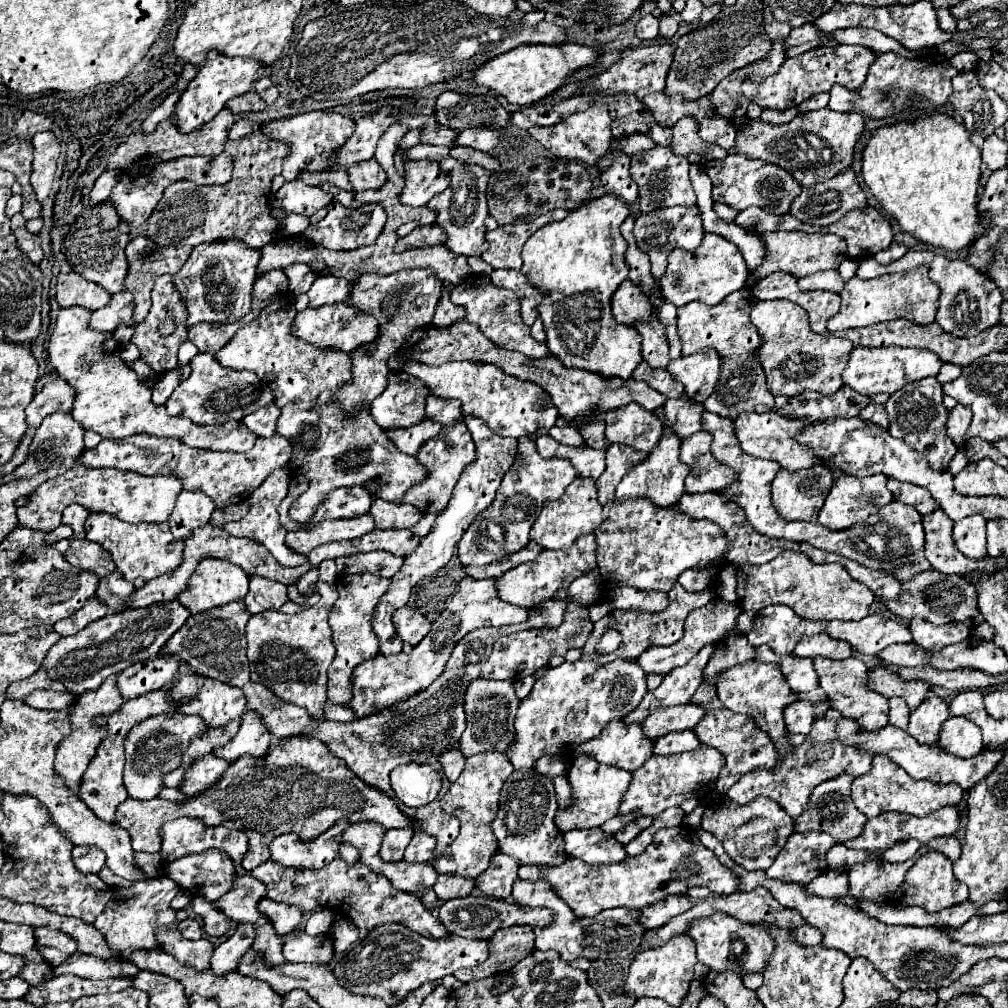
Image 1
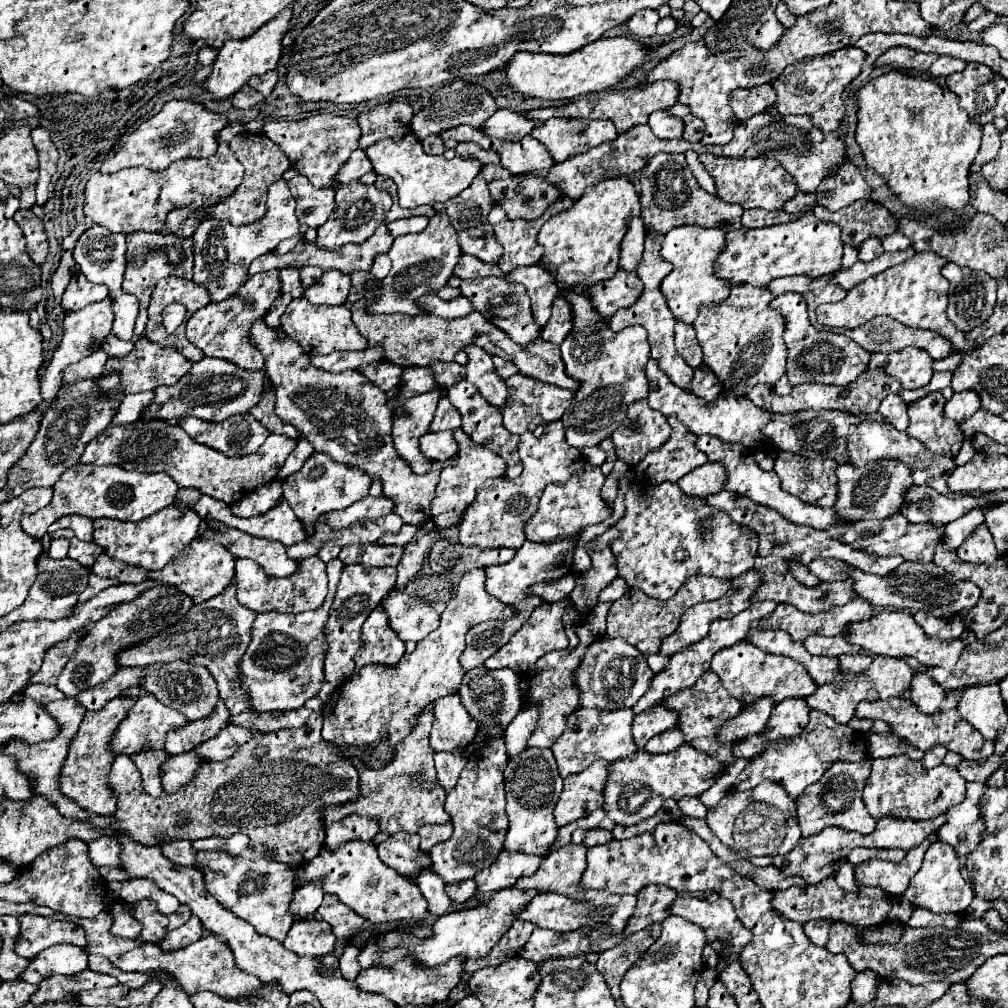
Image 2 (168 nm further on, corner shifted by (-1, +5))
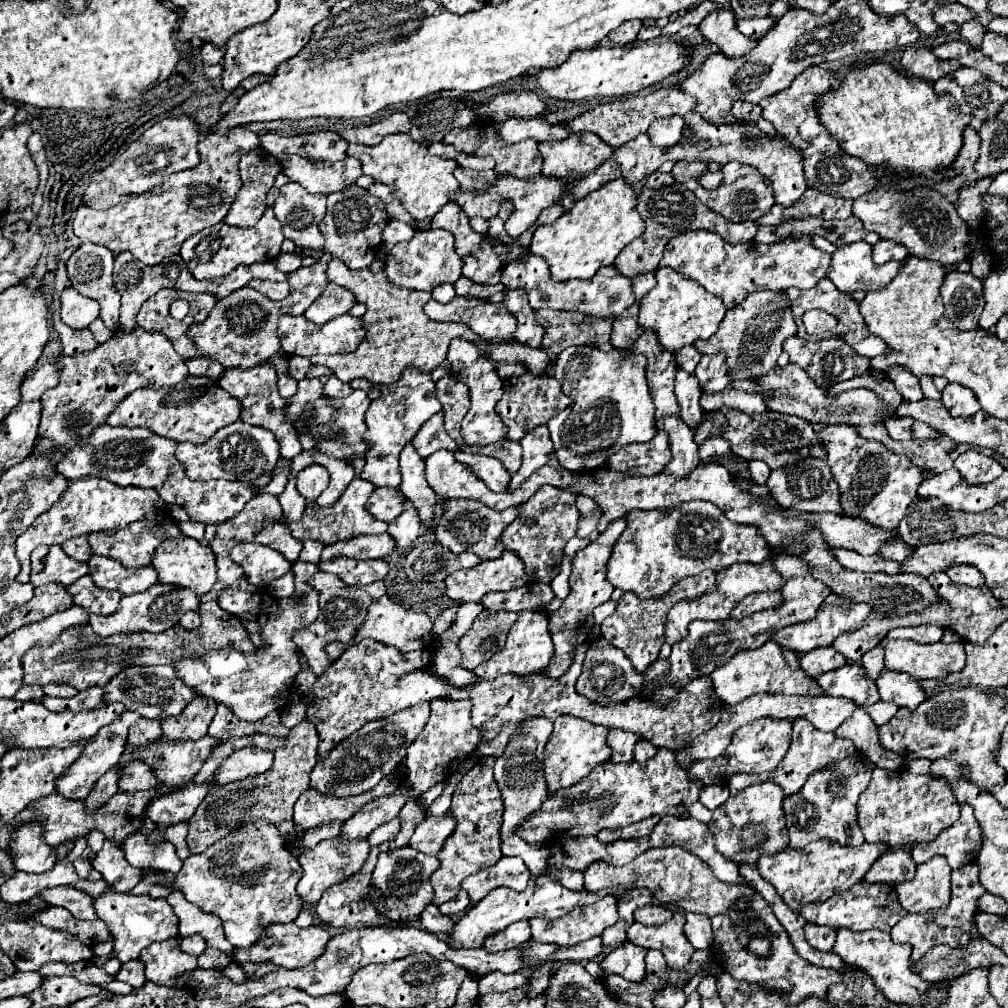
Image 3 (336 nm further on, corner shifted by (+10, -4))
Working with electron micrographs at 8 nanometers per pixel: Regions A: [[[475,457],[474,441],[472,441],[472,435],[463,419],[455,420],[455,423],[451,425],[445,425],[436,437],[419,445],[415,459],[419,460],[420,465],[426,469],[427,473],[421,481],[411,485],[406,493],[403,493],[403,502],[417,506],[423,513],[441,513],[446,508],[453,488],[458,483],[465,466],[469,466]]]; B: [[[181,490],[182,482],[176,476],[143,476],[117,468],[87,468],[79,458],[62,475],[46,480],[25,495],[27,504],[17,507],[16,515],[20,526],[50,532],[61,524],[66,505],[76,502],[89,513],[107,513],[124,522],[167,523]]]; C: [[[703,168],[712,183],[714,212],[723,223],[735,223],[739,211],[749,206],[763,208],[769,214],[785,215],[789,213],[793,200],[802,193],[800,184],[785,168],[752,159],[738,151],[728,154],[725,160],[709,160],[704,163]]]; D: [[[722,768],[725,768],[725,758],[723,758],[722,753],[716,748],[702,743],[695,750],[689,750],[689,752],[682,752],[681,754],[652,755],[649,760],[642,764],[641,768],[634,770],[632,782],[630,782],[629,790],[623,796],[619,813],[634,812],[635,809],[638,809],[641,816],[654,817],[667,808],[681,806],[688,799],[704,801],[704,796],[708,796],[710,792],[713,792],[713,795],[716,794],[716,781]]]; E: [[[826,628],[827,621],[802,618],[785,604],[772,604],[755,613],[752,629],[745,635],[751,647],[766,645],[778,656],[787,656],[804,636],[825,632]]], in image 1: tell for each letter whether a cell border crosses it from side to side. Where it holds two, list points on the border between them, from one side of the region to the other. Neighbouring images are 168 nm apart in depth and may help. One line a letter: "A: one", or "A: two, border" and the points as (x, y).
A: one
B: one
C: two, border (714, 202), (718, 201), (739, 210)
D: one
E: one

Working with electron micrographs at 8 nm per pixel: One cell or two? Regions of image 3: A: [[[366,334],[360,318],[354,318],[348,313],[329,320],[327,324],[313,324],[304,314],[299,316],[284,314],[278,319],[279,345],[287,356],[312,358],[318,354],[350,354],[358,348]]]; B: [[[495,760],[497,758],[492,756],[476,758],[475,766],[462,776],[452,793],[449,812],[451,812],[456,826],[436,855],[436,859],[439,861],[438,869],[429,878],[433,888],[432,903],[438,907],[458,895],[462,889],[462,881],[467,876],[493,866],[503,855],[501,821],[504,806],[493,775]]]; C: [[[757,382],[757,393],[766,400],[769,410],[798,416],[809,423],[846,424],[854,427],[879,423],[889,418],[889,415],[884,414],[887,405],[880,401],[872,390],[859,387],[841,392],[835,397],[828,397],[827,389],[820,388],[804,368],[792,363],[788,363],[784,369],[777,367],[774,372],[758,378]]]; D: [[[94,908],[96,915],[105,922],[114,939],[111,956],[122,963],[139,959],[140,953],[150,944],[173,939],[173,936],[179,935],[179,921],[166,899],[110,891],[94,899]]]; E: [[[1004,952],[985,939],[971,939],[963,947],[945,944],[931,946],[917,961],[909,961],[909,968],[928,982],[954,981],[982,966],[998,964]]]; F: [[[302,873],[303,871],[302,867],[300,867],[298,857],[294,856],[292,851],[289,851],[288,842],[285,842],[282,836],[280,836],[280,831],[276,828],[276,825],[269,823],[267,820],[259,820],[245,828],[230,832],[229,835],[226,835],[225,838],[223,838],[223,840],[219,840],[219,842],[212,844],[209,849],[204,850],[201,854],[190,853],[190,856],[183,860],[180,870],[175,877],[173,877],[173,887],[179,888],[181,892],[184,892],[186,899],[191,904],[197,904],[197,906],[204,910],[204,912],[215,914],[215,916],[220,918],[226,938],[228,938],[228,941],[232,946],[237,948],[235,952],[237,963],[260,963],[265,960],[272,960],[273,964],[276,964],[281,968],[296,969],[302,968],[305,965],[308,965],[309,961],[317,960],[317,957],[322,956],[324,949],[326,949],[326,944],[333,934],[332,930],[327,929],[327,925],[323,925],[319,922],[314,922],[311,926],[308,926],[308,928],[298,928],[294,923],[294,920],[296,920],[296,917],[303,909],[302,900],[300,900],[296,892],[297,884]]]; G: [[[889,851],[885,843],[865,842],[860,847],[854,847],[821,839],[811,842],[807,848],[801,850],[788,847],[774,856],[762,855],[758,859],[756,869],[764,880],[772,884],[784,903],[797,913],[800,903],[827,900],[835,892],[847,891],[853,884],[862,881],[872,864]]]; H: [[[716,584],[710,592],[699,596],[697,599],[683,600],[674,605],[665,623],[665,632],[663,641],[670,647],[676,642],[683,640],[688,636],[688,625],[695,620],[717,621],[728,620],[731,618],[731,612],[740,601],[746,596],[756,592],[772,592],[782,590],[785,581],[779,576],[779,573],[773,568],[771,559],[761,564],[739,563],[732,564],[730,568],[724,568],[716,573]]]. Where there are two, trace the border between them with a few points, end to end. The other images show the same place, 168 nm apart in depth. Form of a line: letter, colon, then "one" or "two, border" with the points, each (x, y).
A: one
B: one
C: one
D: one
E: one
F: two, border (293, 922), (270, 923), (250, 947), (240, 947), (237, 949)
G: one
H: one

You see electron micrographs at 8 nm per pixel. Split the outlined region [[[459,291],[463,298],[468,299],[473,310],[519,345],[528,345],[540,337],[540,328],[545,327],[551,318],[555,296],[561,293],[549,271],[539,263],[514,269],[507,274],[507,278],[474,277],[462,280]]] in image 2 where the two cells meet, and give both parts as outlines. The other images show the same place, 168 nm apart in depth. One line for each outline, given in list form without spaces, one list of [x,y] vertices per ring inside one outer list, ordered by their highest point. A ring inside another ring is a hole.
[[[538,263],[514,269],[507,274],[507,279],[526,287],[534,323],[539,328],[545,327],[552,315],[555,296],[561,293],[549,271]]]
[[[474,277],[462,280],[459,291],[463,298],[468,299],[473,310],[483,315],[487,322],[493,323],[515,343],[528,345],[536,337],[540,337],[540,328],[534,323],[530,298],[527,296],[527,289],[524,285],[511,282],[507,278]]]

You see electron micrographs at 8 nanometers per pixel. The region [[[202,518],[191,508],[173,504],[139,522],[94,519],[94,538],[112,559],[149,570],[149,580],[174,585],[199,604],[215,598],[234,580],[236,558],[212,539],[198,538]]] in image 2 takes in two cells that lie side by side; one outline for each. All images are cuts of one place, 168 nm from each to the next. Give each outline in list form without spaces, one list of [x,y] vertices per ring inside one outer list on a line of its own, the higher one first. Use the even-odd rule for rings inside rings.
[[[173,504],[139,522],[119,522],[109,518],[94,519],[93,542],[103,547],[104,552],[112,559],[149,571],[158,571],[182,553],[193,539],[198,538],[201,522],[202,518],[196,511]]]
[[[195,538],[185,550],[178,554],[170,563],[158,571],[149,572],[149,580],[174,585],[183,593],[193,598],[193,604],[199,604],[215,598],[234,580],[236,558],[225,546],[212,539]]]

